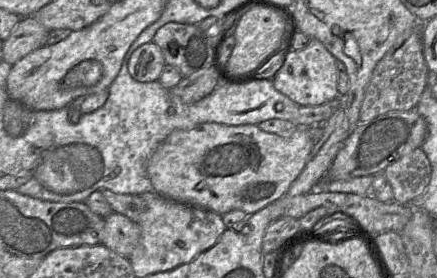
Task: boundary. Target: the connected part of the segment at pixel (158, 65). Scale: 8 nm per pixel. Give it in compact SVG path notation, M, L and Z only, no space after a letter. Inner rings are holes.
M149 42L139 46L128 60L130 76L139 82L158 81L165 66L165 59L161 49Z

